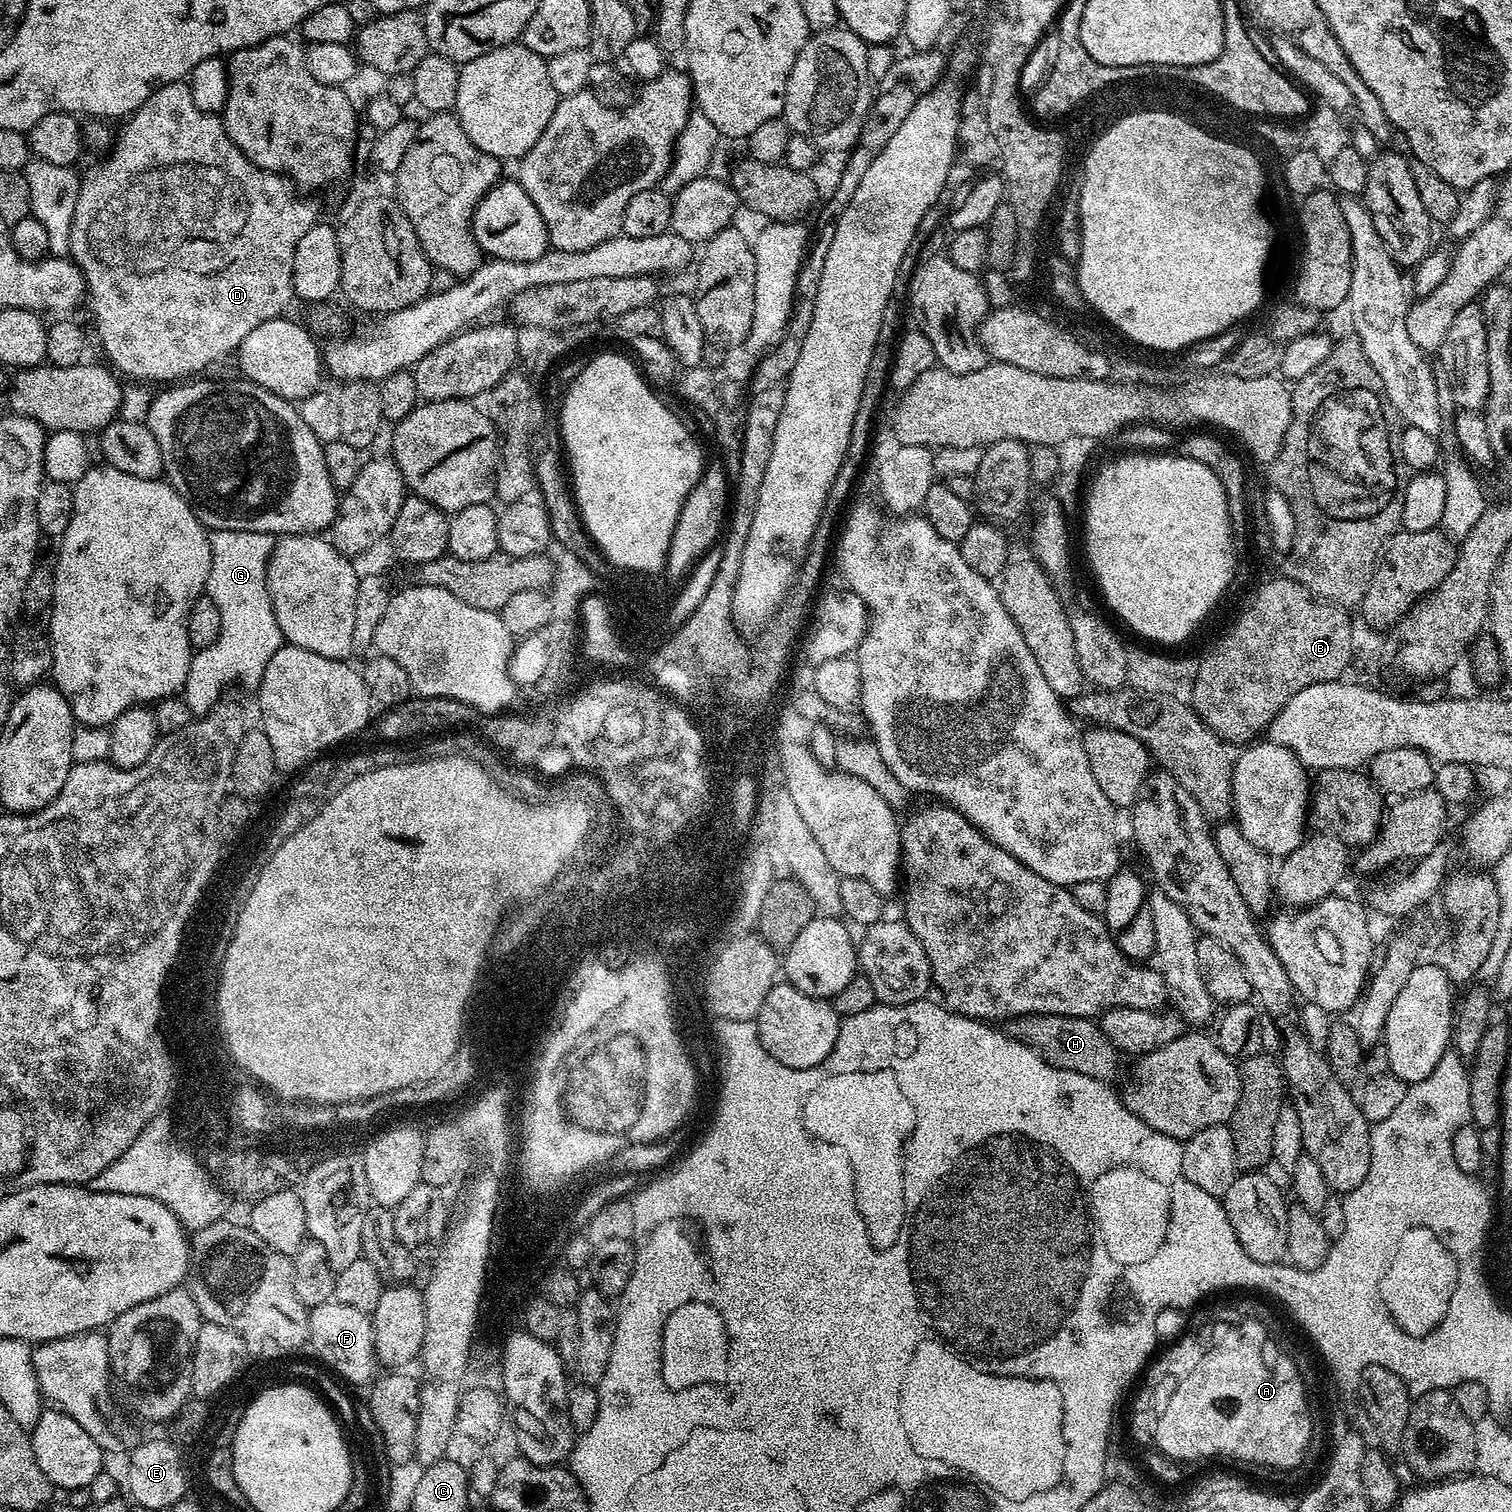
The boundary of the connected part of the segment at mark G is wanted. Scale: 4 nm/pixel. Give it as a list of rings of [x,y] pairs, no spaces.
[[[222,530],[211,533],[212,561],[206,595],[218,606],[222,630],[218,638],[210,646],[199,649],[190,662],[182,699],[188,703],[193,717],[201,718],[213,711],[221,703],[224,687],[236,679],[244,684],[259,685],[266,662],[282,647],[267,586],[267,566],[273,545],[274,536],[270,532]]]

